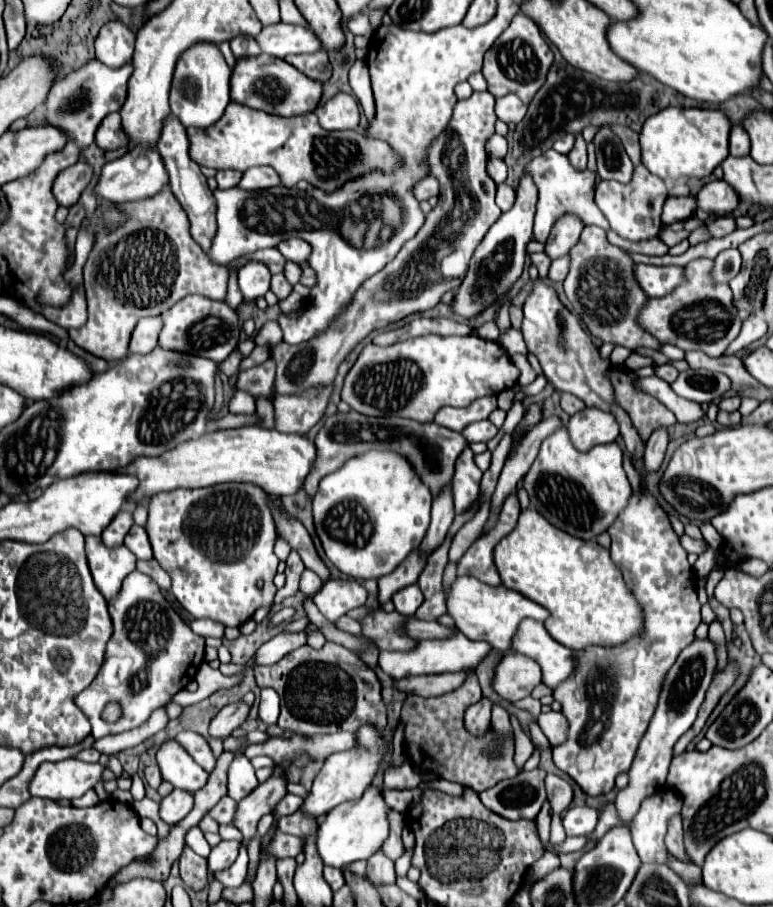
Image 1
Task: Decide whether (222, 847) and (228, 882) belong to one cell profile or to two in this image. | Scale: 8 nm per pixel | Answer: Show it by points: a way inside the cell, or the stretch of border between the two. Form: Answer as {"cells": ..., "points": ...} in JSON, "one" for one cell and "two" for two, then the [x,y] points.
{"cells":"two","points":[[213,873],[218,872],[219,870],[227,869],[229,866],[231,866],[231,864],[235,862],[237,856],[239,855],[240,847],[243,846]]}

